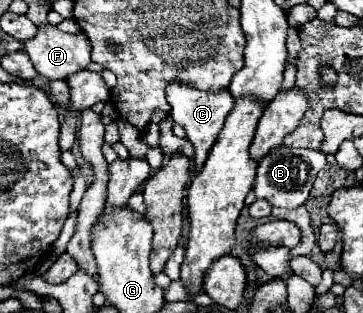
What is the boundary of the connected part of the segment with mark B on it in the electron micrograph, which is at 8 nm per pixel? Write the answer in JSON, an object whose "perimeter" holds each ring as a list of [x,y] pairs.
{"perimeter":[[[280,145],[266,153],[258,161],[258,173],[254,181],[254,193],[258,199],[266,199],[272,207],[284,207],[284,209],[296,209],[306,203],[308,193],[314,185],[316,173],[326,165],[326,155],[322,151],[310,151],[310,149],[292,149],[286,145]]]}

